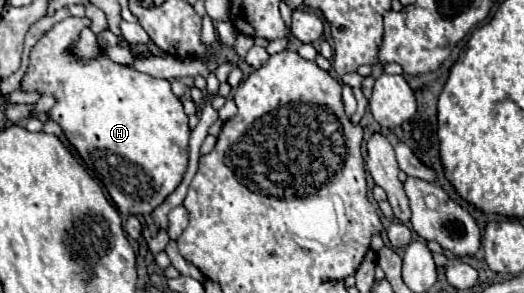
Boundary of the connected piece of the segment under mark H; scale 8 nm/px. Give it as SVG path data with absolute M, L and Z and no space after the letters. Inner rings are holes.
M68 16L46 32L30 50L30 66L20 82L20 90L38 92L40 96L52 94L56 104L48 110L48 118L60 124L66 140L76 148L90 174L102 182L118 212L124 216L148 216L182 182L188 166L188 116L184 114L182 102L172 94L168 80L116 64L106 52L98 52L94 58L80 58L72 52L84 28L90 28L90 18Z

